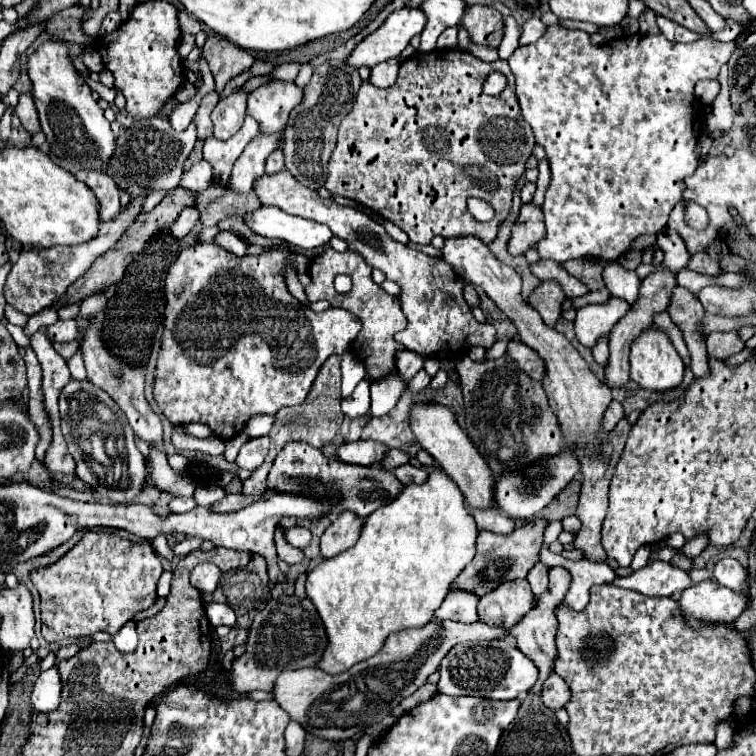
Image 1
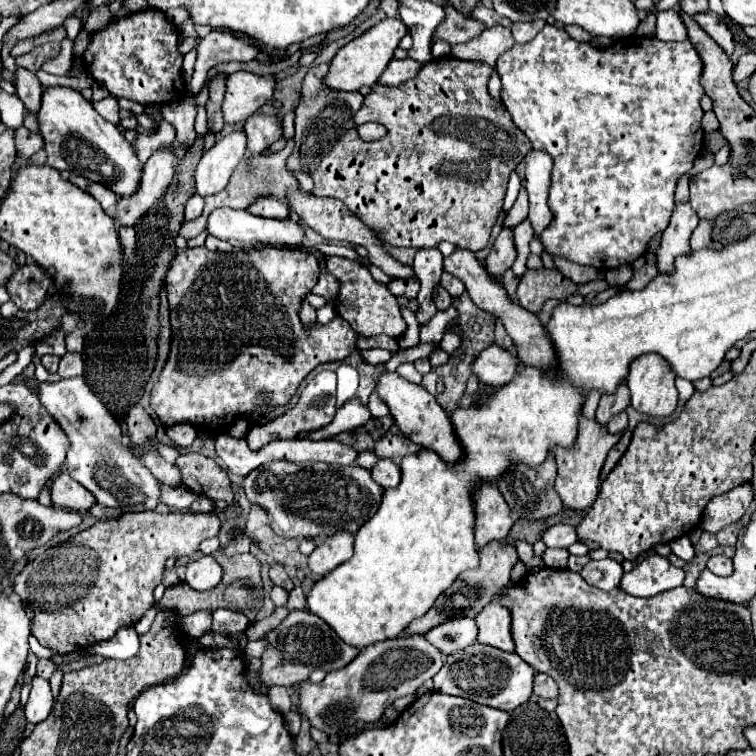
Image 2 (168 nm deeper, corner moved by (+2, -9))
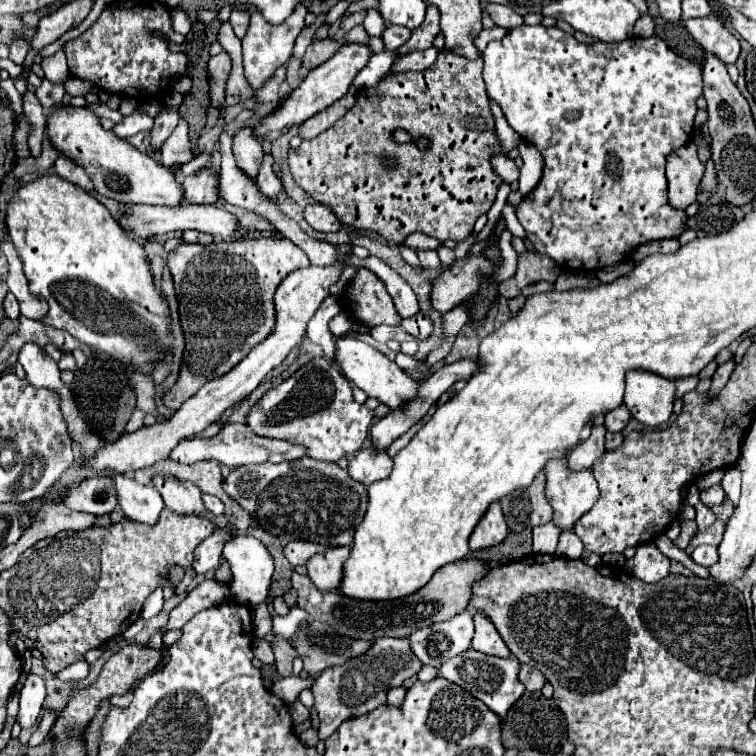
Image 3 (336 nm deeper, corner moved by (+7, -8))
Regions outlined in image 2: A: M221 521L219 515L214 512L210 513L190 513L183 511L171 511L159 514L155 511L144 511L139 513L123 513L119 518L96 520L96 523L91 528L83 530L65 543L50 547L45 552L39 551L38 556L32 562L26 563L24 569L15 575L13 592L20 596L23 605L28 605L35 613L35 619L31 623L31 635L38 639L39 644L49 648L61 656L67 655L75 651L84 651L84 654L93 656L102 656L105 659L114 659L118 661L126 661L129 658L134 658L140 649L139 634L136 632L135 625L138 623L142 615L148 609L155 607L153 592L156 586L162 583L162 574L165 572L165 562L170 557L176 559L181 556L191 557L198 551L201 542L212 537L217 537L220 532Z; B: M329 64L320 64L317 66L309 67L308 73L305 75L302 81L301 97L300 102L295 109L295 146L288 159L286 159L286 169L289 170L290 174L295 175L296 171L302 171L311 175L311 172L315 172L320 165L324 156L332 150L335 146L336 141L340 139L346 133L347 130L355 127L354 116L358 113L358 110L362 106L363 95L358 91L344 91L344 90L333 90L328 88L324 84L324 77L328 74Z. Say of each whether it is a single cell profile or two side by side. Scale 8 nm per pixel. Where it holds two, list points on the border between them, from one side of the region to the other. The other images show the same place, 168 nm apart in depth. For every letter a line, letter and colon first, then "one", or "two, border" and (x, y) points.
A: two, border (134, 626), (121, 627), (109, 639), (91, 642), (84, 650)
B: one

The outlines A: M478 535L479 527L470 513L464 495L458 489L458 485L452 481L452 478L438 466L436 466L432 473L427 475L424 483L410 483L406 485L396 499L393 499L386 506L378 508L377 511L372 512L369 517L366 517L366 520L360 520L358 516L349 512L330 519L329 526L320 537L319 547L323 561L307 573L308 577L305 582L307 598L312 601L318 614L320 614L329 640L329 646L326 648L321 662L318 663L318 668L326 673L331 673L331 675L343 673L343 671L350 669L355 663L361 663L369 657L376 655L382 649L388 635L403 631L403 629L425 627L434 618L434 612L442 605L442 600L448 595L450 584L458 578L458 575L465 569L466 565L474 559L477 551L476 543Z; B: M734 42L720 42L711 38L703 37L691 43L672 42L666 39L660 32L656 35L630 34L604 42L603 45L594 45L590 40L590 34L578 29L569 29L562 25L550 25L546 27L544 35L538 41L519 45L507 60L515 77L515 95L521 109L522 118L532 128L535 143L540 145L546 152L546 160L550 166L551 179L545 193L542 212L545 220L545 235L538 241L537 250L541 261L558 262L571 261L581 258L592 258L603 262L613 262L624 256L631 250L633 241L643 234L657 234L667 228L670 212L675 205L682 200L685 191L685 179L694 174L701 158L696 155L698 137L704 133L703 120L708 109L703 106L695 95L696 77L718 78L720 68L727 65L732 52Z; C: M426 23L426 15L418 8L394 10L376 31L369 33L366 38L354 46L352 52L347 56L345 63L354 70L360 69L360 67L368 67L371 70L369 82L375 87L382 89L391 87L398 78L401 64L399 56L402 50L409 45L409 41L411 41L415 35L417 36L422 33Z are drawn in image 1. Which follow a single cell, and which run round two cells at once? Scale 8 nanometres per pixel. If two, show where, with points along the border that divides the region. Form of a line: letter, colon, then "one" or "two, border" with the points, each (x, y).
A: two, border (363, 520), (359, 536), (351, 547), (334, 556), (323, 559)
B: one
C: two, border (398, 57), (391, 56), (378, 62), (370, 69)

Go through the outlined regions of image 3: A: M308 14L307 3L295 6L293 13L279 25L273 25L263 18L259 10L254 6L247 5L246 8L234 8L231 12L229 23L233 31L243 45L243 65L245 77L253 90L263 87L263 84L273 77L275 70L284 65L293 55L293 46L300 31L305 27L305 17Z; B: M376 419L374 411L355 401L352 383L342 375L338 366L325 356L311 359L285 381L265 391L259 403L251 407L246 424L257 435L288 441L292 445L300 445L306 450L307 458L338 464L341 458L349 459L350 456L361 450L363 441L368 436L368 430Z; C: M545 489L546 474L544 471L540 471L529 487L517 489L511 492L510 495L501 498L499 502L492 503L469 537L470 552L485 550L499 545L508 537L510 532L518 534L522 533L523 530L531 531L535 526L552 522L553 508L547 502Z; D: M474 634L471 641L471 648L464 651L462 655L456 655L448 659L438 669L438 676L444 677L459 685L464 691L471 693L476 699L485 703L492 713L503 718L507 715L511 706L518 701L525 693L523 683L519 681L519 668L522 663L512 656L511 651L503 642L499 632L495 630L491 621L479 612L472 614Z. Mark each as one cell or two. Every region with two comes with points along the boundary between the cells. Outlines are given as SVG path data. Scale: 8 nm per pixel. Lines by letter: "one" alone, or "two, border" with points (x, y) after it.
A: two, border (246, 8), (245, 10), (249, 14), (249, 22), (242, 39)
B: one
C: two, border (498, 502), (503, 517), (509, 532)
D: two, border (471, 648), (493, 656), (512, 657)

